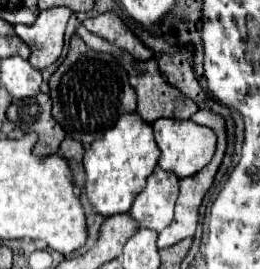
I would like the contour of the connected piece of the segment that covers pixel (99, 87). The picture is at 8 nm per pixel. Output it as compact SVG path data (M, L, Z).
M71 37L69 53L57 71L49 79L53 119L65 127L67 137L81 141L85 147L103 135L105 129L113 127L119 115L135 111L135 91L127 81L125 69L109 53L91 51L83 39Z

